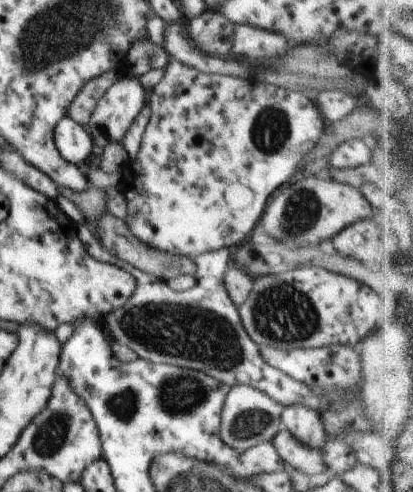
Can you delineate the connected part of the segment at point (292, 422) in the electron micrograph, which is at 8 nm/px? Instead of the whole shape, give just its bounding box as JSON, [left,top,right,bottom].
[281,403,328,450]

